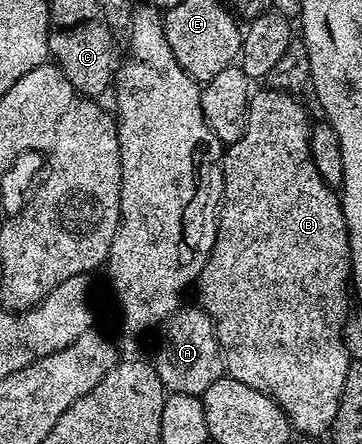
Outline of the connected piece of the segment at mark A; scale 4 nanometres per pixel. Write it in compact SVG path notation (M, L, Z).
M181 306L159 325L154 363L160 381L169 393L203 397L205 390L224 372L224 358L216 337L216 324L203 307Z

